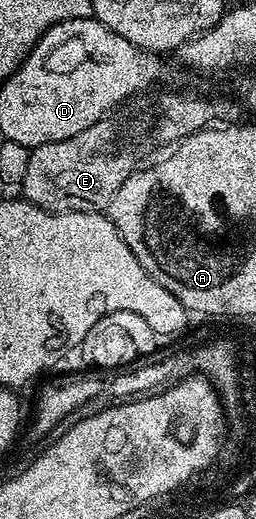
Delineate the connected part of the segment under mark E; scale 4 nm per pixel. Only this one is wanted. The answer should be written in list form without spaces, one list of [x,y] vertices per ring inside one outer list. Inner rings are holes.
[[[150,90],[127,100],[113,114],[88,126],[88,130],[80,130],[80,134],[72,138],[31,148],[28,174],[24,174],[24,182],[20,185],[21,195],[46,212],[102,212],[109,209],[116,190],[120,190],[122,183],[143,163],[142,156],[148,155],[157,144],[170,146],[202,128],[211,127],[215,121],[234,122],[239,119],[238,108],[230,100],[218,100],[213,104],[202,96],[158,91]]]

